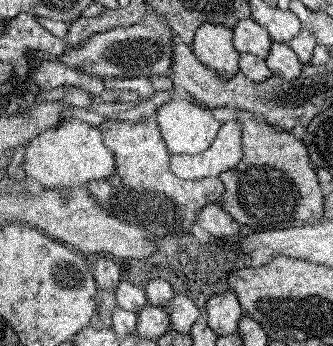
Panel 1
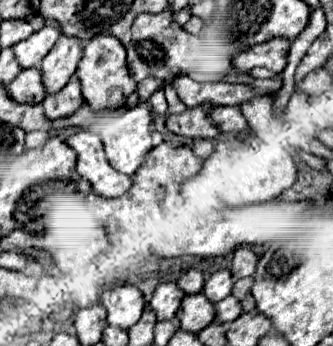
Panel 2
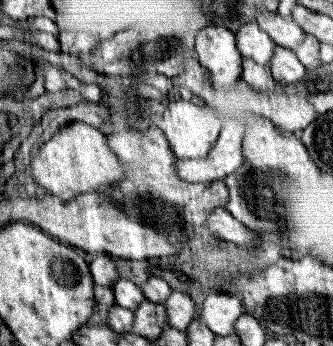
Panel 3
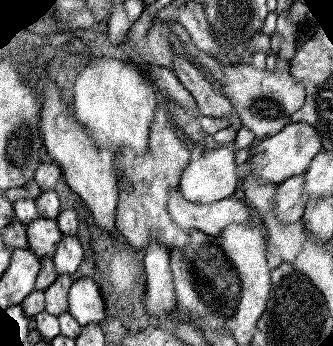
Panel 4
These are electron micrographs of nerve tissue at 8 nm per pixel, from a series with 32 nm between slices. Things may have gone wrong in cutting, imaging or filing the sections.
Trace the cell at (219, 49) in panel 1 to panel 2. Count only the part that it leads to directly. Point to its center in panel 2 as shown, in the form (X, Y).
(106, 84)

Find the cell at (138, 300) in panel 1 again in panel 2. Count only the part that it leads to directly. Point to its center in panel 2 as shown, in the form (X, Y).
(220, 287)

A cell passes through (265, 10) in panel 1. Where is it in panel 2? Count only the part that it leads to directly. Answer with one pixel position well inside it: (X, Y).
(28, 53)

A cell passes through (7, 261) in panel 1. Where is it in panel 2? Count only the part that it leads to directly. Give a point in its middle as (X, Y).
(314, 271)

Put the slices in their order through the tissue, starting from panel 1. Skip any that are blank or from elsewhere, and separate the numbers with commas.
1, 3, 4, 2

